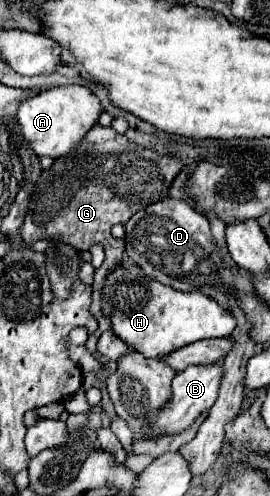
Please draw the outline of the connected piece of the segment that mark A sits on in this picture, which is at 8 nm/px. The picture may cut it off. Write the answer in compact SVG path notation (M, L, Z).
M60 85L40 91L36 97L26 99L18 109L18 123L22 127L24 139L30 143L36 155L44 157L66 157L80 145L86 133L98 123L102 115L102 103L96 101L96 95L84 85Z

